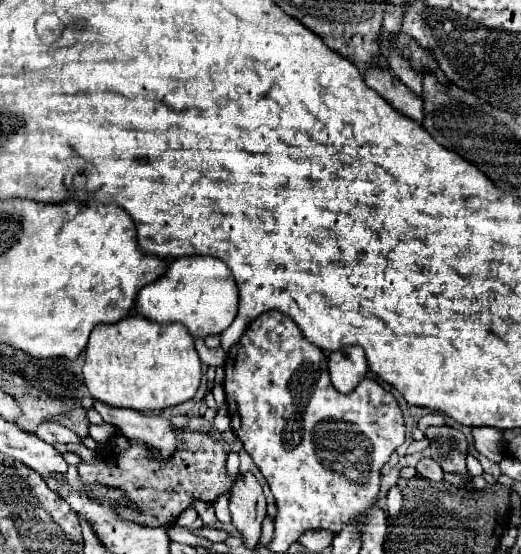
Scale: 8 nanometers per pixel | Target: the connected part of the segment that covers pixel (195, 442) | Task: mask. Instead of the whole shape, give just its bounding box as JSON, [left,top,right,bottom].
[78,429,230,527]

